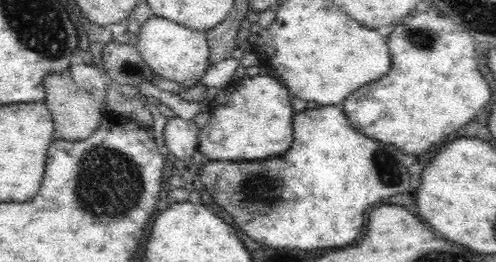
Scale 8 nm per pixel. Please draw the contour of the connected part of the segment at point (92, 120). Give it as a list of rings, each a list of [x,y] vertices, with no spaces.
[[[68,70],[63,73],[51,73],[44,77],[45,98],[44,104],[51,112],[54,123],[54,139],[67,141],[83,141],[95,133],[101,120],[105,117],[103,103],[98,102],[88,91],[75,84]]]

